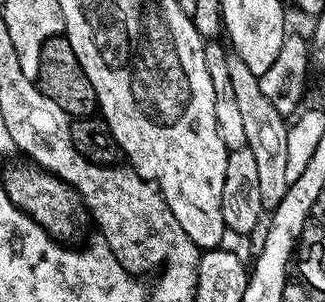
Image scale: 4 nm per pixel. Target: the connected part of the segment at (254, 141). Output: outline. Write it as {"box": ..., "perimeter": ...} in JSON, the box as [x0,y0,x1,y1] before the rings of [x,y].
{"box":[228,54,289,210],"perimeter":[[[234,54],[228,55],[229,78],[233,85],[233,96],[237,98],[237,110],[245,125],[245,138],[249,150],[253,150],[253,159],[257,162],[257,174],[261,185],[261,202],[264,209],[274,210],[282,202],[289,187],[289,177],[285,174],[285,161],[289,158],[287,145],[288,121],[274,108],[273,102],[265,98],[261,91],[259,76],[241,62]]]}

